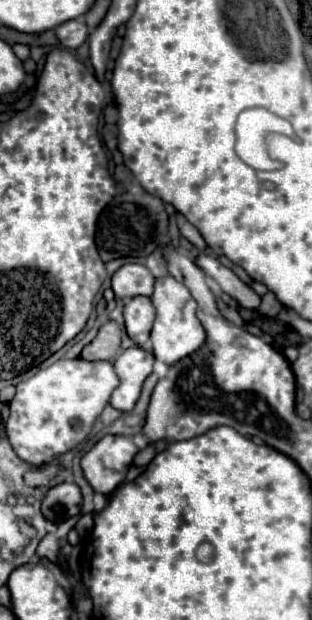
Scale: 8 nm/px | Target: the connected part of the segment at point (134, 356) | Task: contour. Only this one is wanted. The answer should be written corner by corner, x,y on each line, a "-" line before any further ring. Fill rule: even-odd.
139,346
127,348
127,350
123,350
123,354
117,356
113,366
115,366
115,372
117,372
121,384
111,394
113,408
117,408
121,412
133,410
133,406
141,394
141,386
143,386
145,378
153,370
153,362
155,362
153,352
139,348

